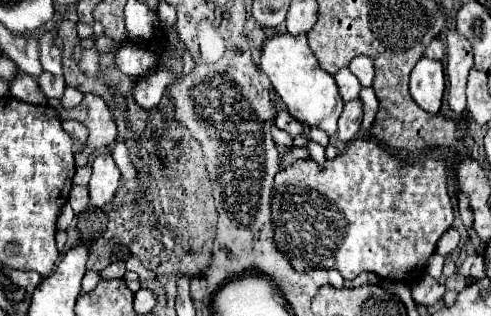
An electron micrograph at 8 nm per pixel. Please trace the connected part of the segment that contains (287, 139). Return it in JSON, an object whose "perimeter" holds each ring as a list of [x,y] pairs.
{"perimeter":[[[274,123],[270,125],[270,131],[272,131],[272,139],[274,139],[274,143],[276,143],[278,147],[292,147],[292,137],[290,137],[286,131],[278,129]]]}

